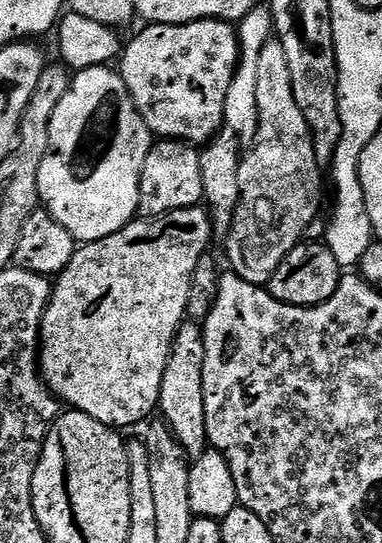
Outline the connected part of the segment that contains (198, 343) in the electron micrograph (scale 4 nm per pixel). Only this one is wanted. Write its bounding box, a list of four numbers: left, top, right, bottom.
[158,322,209,458]

